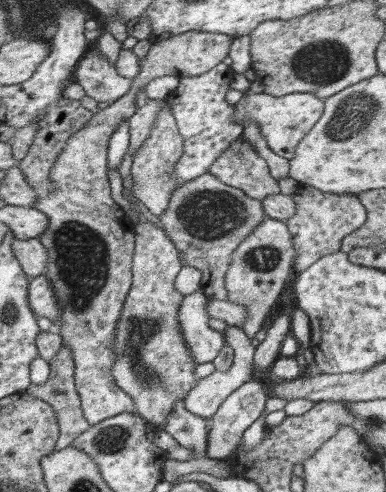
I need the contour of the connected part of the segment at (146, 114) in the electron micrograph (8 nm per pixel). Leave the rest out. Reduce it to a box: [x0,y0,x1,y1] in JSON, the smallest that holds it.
[129,99,162,157]

